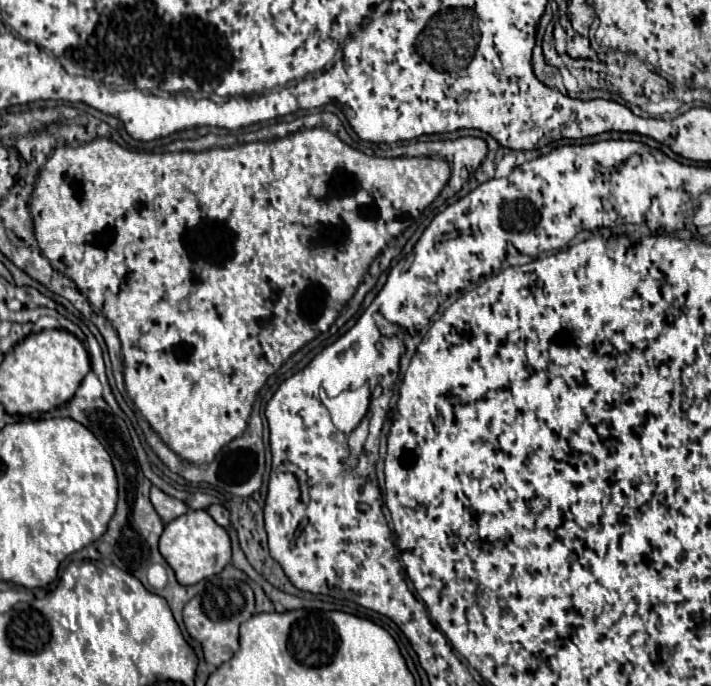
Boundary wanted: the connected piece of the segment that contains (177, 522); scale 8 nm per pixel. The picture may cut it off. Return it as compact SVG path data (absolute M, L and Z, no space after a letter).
M187 510L183 516L165 524L159 550L183 586L197 584L203 578L219 574L231 562L231 540L227 530L219 526L205 510Z

